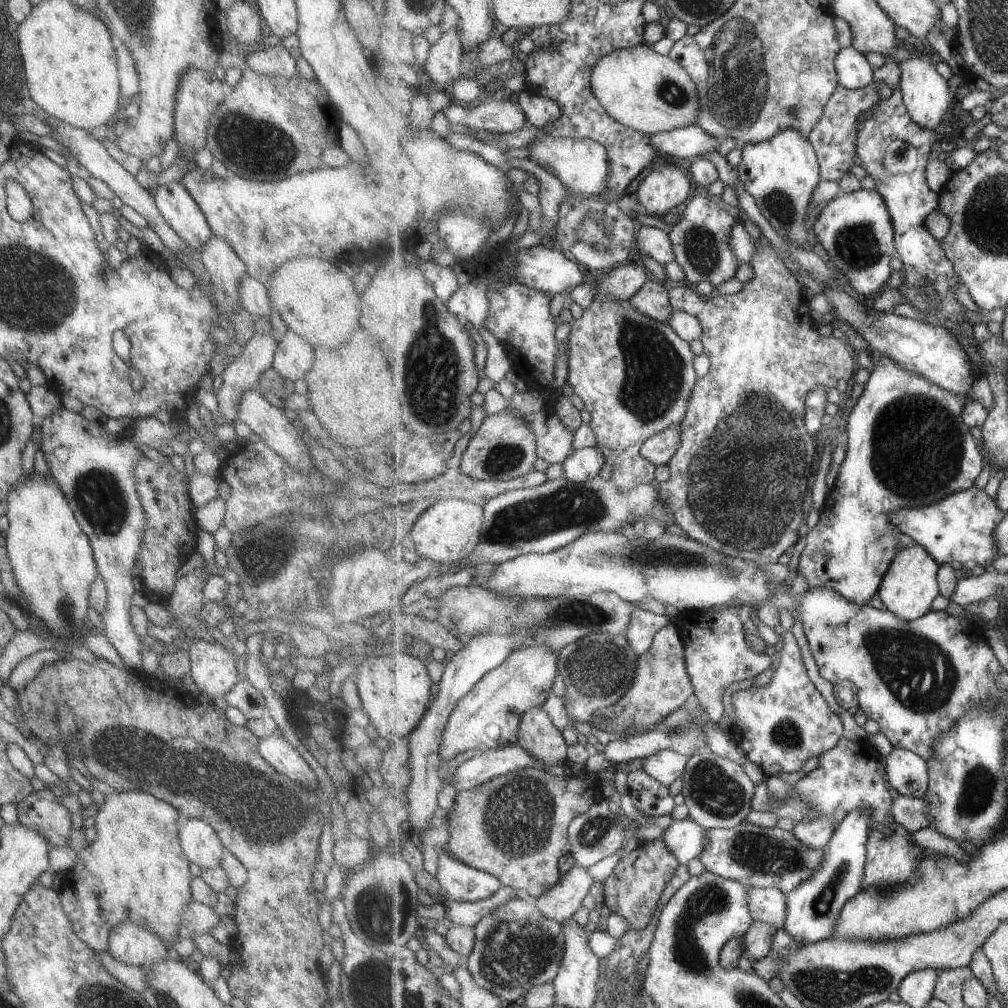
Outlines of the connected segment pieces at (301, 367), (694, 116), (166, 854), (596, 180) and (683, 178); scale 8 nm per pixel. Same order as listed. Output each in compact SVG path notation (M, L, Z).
M287 330L276 344L270 367L282 379L294 382L298 378L303 378L304 374L311 368L313 362L312 356L313 347L293 331Z
M645 45L601 58L592 74L592 87L617 122L648 136L690 127L702 115L698 86L689 71L670 54L661 55Z
M119 791L104 797L103 804L98 804L99 811L93 816L95 840L75 853L73 867L60 880L61 889L57 893L61 908L75 936L92 951L105 950L108 932L122 922L143 927L157 935L165 948L172 948L173 943L185 935L180 920L186 904L192 900L189 862L181 852L177 836L177 810L141 791Z
M537 137L534 144L528 146L531 160L549 169L566 188L588 196L601 195L608 185L610 158L606 148L591 139L573 137Z
M659 160L654 167L639 185L636 196L639 210L661 218L685 202L693 194L693 186L686 169L667 160Z

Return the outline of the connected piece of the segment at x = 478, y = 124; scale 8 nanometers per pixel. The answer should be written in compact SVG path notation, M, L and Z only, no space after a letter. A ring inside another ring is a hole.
M500 95L478 106L455 102L445 108L444 116L451 124L461 124L473 131L486 130L495 134L507 134L529 124L527 115L518 102L509 102Z

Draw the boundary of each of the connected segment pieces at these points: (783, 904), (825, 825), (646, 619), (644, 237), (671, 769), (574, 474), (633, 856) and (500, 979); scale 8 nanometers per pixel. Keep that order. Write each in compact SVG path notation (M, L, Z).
M750 887L748 905L755 921L784 926L788 913L788 896L776 888Z
M821 817L810 823L796 823L791 832L806 847L818 851L823 849L830 841L830 838L835 834L836 828L836 823L832 818Z
M635 607L627 631L630 643L636 653L640 656L644 650L648 650L652 646L654 636L673 622L674 619L668 616L654 614L640 607Z
M642 225L636 236L636 246L641 256L650 256L663 267L676 260L674 244L670 233L649 225Z
M663 749L645 757L640 768L670 787L685 772L689 759L676 750Z
M597 447L573 451L562 463L564 477L574 483L587 482L597 477L605 463L605 455Z
M661 837L639 843L635 850L623 856L616 872L603 885L605 904L613 914L625 918L629 926L647 926L659 910L661 896L675 876L679 864L676 855L668 849Z
M517 896L485 916L475 930L473 952L467 965L481 988L509 1003L520 1003L534 986L553 981L559 972L566 945L564 926L539 912L535 900Z

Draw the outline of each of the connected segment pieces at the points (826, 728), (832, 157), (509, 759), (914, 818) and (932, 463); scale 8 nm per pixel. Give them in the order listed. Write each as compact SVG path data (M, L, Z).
M790 632L780 639L781 657L772 681L762 687L736 690L731 701L736 711L736 726L741 731L740 747L746 758L763 771L764 776L795 772L809 760L836 747L844 736L844 722L809 680L803 656Z
M873 81L869 86L860 89L848 89L839 84L829 99L821 120L817 122L815 128L812 128L808 136L820 159L822 180L839 183L847 172L851 172L853 166L860 164L860 154L857 152L859 119L882 100L879 96L881 82Z
M519 744L507 745L489 752L478 753L472 759L459 764L451 782L460 793L476 789L498 776L529 767L546 770L540 761Z
M899 794L893 806L894 819L908 831L913 833L921 828L931 827L925 798Z
M884 355L879 356L879 366L875 368L873 371L873 374L871 375L871 378L869 379L869 382L866 384L863 393L859 397L859 399L856 401L856 404L851 407L852 411L850 412L850 415L848 416L847 421L847 428L848 428L848 447L846 452L846 457L844 458L844 461L842 462L842 467L840 468L840 473L837 479L837 482L835 483L835 486L827 492L827 497L824 502L824 506L820 509L820 521L817 526L814 526L813 528L809 529L808 534L806 536L806 545L804 546L804 549L802 550L800 560L798 562L797 566L797 572L799 572L807 582L807 589L816 589L816 588L828 588L836 590L843 598L849 599L850 601L856 602L860 605L865 605L875 594L878 594L878 590L880 589L880 586L884 582L884 576L888 573L889 567L892 565L892 562L896 560L897 555L904 549L903 546L901 546L901 540L899 540L899 536L901 536L902 530L900 529L900 526L897 523L894 523L894 520L892 517L899 513L900 511L904 511L905 509L913 509L915 507L928 507L929 505L932 505L935 502L942 501L944 498L947 498L948 496L951 496L952 494L955 494L959 491L964 491L965 489L971 488L974 486L975 481L977 478L979 478L979 475L983 472L983 469L986 465L986 458L985 455L982 453L981 450L981 443L973 438L971 436L971 428L970 426L963 420L962 414L964 411L964 406L966 405L967 400L964 397L961 397L957 393L951 393L950 390L945 390L944 388L941 388L940 386L937 386L936 384L933 384L932 382L929 382L926 378L923 378L923 376L918 375L917 373L905 370L904 368L901 368L900 366L897 366L897 363L890 358L885 357Z

